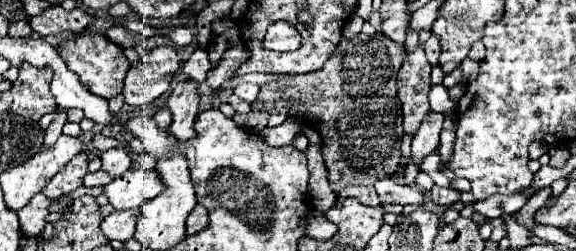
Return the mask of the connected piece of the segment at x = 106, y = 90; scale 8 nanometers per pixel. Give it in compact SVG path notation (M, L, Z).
M82 32L78 36L72 36L68 40L62 40L58 44L58 54L62 56L62 60L66 60L66 66L78 74L80 82L96 96L102 96L106 100L110 100L112 96L122 92L124 86L124 76L130 68L124 50L120 46L116 46L114 42L110 42L106 36L102 34L88 34Z

